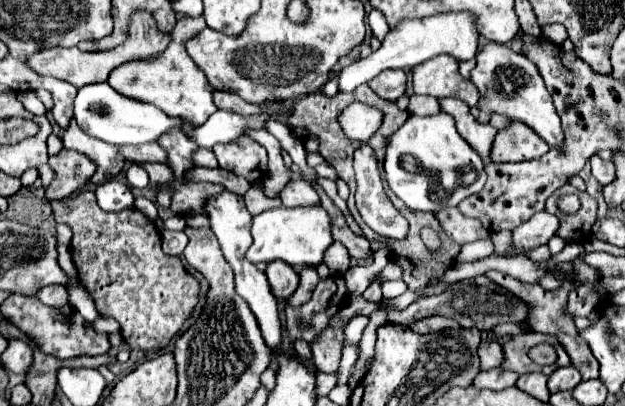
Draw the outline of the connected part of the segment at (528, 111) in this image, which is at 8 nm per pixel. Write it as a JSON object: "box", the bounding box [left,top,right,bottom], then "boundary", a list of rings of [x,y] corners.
{"box":[472,44,562,146],"boundary":[[[486,44],[482,52],[476,56],[476,68],[472,70],[474,84],[486,84],[486,92],[480,98],[480,102],[472,108],[472,114],[478,122],[488,124],[492,114],[502,114],[510,120],[518,120],[526,126],[530,126],[542,140],[546,140],[550,146],[562,144],[562,128],[560,128],[560,116],[556,114],[556,108],[552,104],[552,98],[546,90],[546,84],[538,72],[538,66],[528,60],[522,52],[512,50],[504,44]]]}

